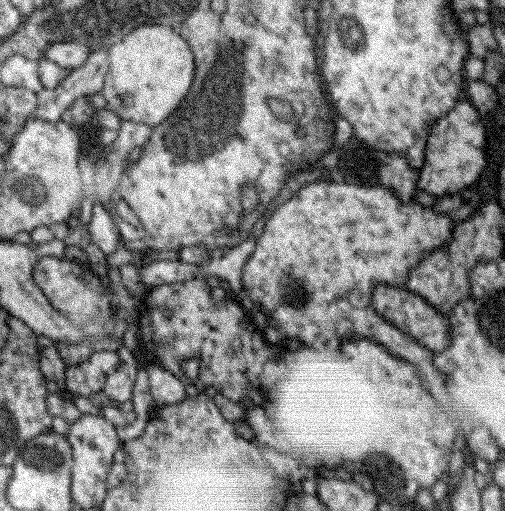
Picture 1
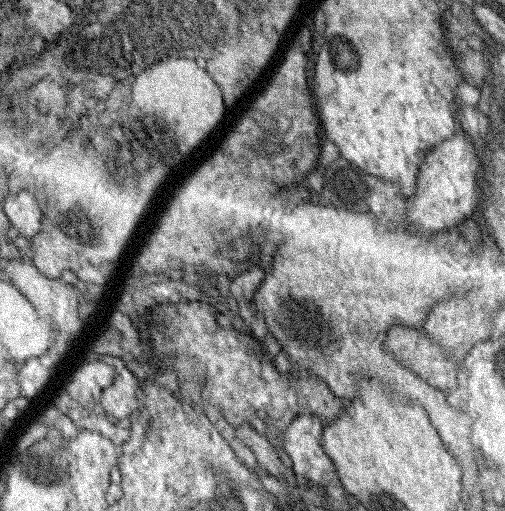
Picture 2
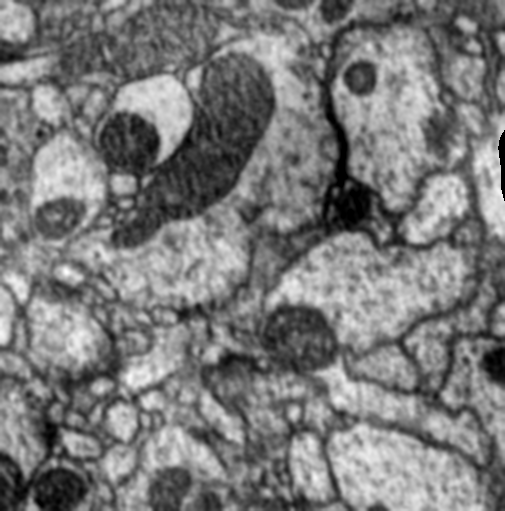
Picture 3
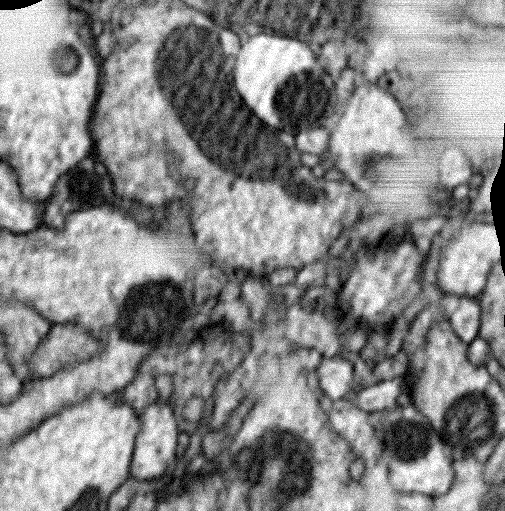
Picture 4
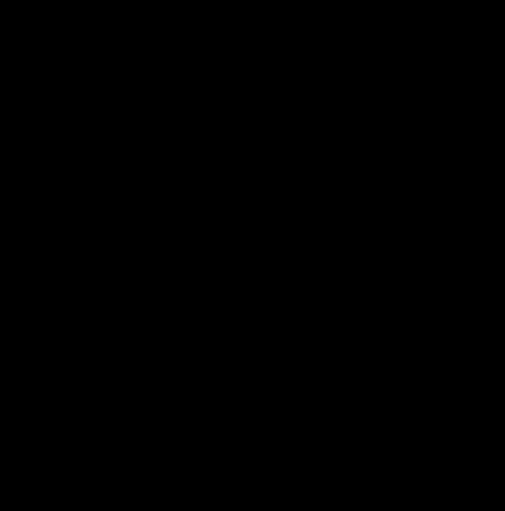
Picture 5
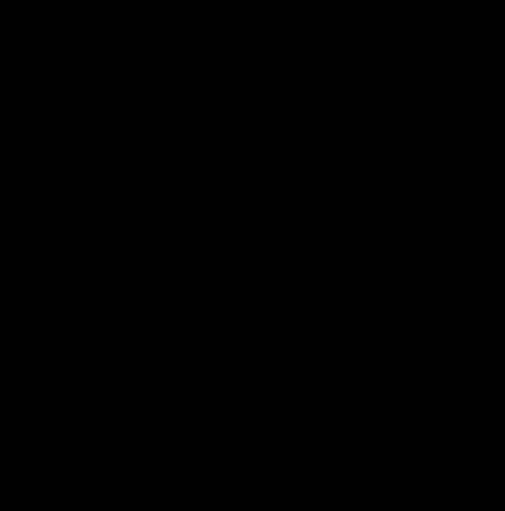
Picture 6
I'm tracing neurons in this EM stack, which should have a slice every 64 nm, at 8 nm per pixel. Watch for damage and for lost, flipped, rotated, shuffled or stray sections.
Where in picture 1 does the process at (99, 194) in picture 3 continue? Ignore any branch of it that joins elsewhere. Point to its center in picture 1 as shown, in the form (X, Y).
(43, 187)

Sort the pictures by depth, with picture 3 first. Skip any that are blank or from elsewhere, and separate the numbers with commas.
3, 4, 2, 1

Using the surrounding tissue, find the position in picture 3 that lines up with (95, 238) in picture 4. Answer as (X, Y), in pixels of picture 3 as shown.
(347, 258)

